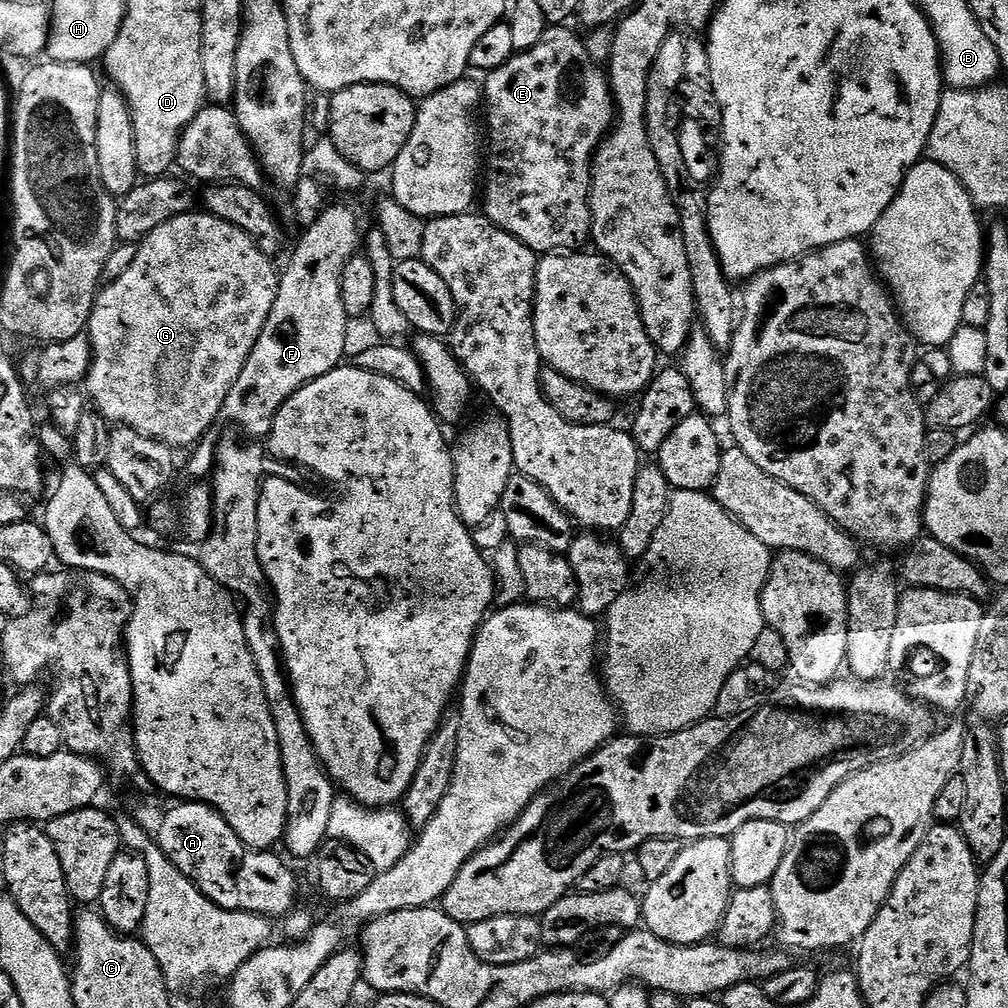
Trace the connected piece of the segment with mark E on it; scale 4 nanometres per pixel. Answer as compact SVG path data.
M564 26L545 27L542 38L532 48L517 51L505 64L498 66L498 70L487 73L482 84L482 120L488 123L486 128L486 155L482 160L482 204L483 215L487 216L491 224L496 224L506 234L518 238L531 252L537 254L560 254L565 250L576 250L589 243L592 234L592 206L590 193L592 191L592 165L594 157L601 144L604 143L614 123L614 101L612 85L608 73L592 61L588 48Z

